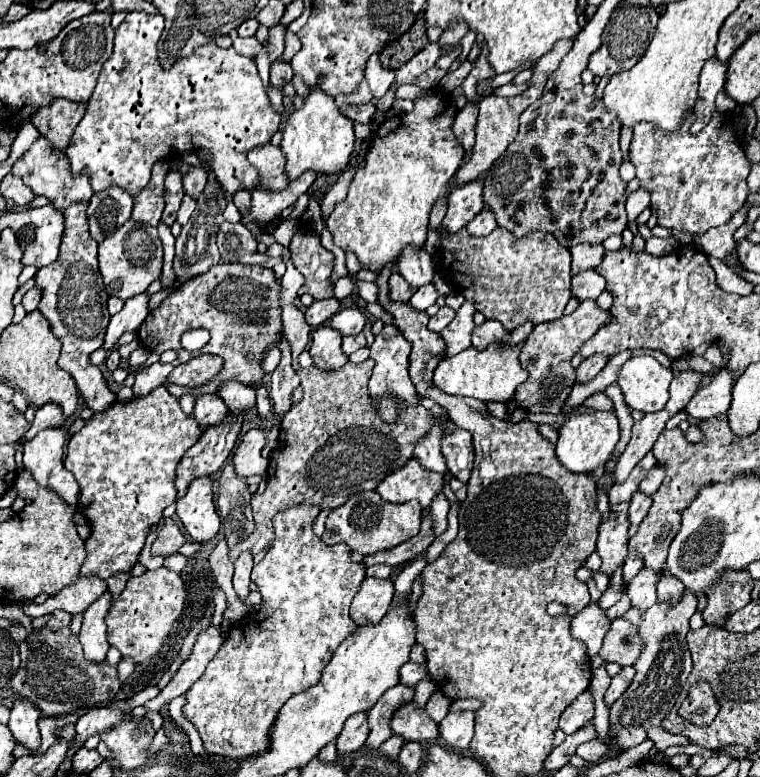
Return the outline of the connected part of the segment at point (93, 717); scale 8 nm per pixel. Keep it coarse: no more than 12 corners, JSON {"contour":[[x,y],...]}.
{"contour":[[92,708],[76,722],[76,742],[110,730],[132,712]]}

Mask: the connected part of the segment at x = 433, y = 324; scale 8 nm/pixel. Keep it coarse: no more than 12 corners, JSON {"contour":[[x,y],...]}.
{"contour":[[442,306],[428,328],[440,332],[452,322],[454,310]]}

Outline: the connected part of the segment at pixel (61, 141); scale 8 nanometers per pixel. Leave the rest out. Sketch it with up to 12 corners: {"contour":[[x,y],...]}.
{"contour":[[58,98],[32,124],[66,150],[86,104]]}

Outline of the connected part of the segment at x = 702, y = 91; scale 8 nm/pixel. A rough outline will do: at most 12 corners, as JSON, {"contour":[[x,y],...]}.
{"contour":[[710,58],[700,74],[696,120],[698,134],[716,112],[714,100],[726,82],[728,66]]}

